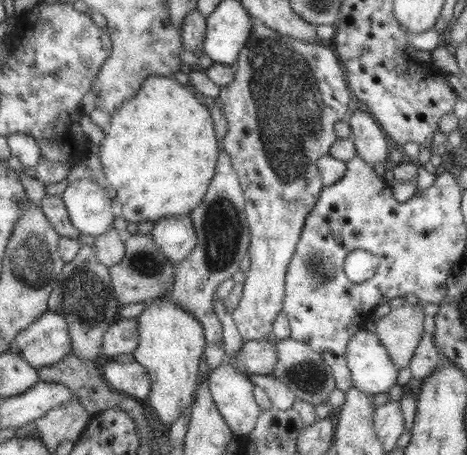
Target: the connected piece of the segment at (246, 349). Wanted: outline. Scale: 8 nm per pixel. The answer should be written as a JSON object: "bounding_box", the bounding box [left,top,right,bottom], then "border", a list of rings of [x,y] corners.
{"bounding_box":[228,340,277,375],"border":[[[244,340],[244,346],[238,354],[238,362],[228,360],[230,364],[243,369],[248,375],[270,375],[277,364],[276,344],[266,340]]]}

